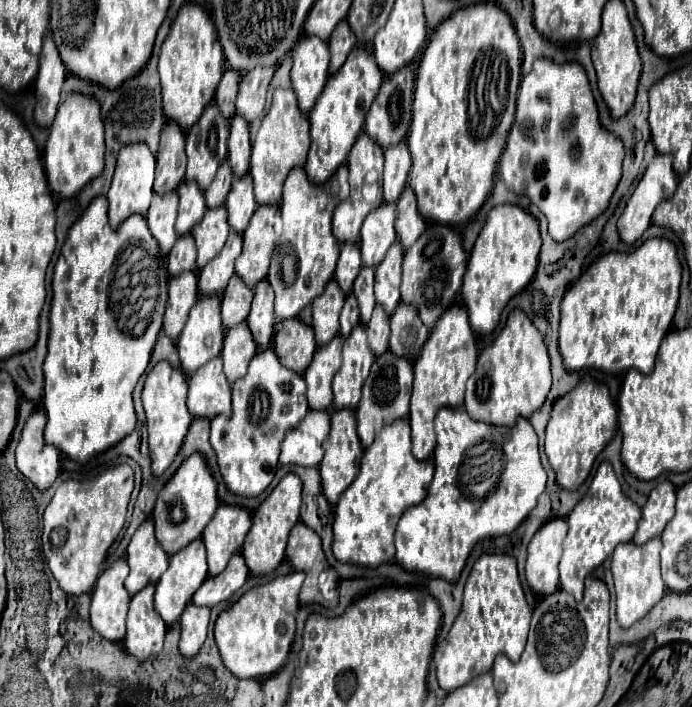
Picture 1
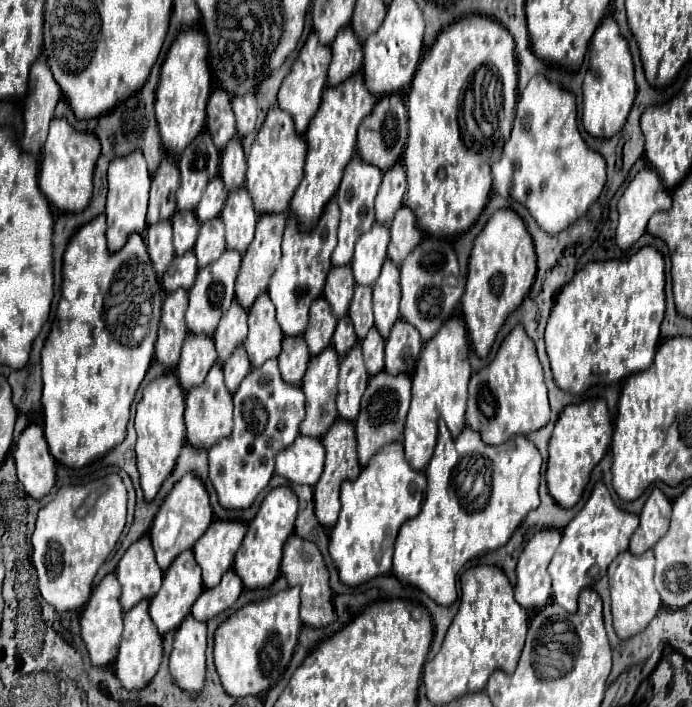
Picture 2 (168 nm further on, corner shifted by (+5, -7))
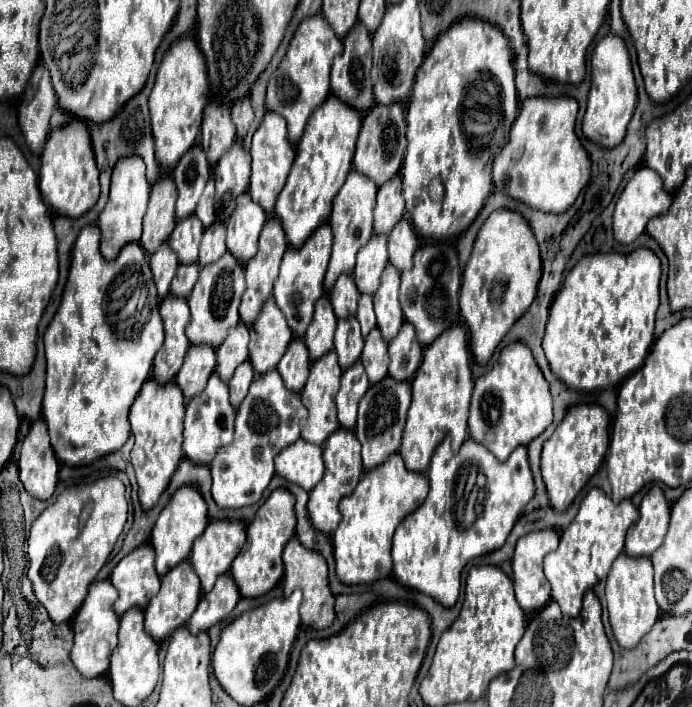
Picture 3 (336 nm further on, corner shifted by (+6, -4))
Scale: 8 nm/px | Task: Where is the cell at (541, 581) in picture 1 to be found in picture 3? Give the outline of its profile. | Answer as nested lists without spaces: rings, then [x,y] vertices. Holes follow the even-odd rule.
[[[543,529],[541,533],[527,533],[517,541],[515,555],[513,555],[513,581],[515,581],[515,595],[523,611],[539,611],[551,599],[551,587],[543,573],[543,557],[555,551],[559,545],[559,533],[555,529]]]

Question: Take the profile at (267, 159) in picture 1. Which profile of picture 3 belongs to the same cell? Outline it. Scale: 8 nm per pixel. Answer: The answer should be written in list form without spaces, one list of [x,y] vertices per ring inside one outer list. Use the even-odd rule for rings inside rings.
[[[267,111],[259,129],[253,135],[253,143],[251,143],[251,159],[253,159],[253,167],[251,167],[251,183],[249,183],[249,195],[253,197],[253,201],[257,201],[257,205],[261,205],[265,209],[265,213],[273,213],[275,201],[287,181],[289,169],[293,165],[293,143],[287,137],[287,125],[285,119],[281,119],[277,113]]]

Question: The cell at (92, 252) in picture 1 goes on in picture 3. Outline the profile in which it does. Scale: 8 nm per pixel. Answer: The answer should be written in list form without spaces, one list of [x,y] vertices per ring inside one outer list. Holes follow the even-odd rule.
[[[87,225],[81,229],[73,253],[69,279],[61,305],[45,331],[47,387],[43,397],[43,419],[49,431],[49,443],[57,459],[65,465],[87,465],[107,453],[123,447],[129,437],[127,413],[141,385],[149,379],[153,357],[163,345],[163,325],[159,317],[159,295],[153,285],[149,257],[137,241],[125,245],[117,259],[105,261],[99,253],[101,229]]]

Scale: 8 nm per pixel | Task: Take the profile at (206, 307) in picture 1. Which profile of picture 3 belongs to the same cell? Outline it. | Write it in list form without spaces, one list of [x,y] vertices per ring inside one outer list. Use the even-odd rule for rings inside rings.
[[[191,345],[189,347],[183,367],[175,377],[177,385],[181,387],[187,399],[195,397],[197,393],[205,389],[205,383],[209,375],[215,371],[215,365],[217,365],[217,357],[211,345]]]

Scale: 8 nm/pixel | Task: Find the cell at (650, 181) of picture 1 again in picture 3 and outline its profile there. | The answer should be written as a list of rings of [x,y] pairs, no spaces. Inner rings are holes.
[[[649,167],[637,169],[635,175],[625,185],[625,189],[623,189],[623,193],[615,205],[615,213],[613,213],[613,235],[615,235],[615,239],[621,245],[631,245],[645,231],[647,221],[655,215],[665,213],[665,209],[669,209],[669,205],[671,205],[671,195],[665,193],[665,189],[661,187],[661,179],[657,177],[657,173],[653,173]]]

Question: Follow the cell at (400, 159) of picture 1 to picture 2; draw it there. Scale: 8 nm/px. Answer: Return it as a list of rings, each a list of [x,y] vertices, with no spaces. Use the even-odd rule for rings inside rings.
[[[394,164],[390,172],[382,176],[382,184],[376,196],[376,222],[378,224],[390,224],[394,220],[394,214],[404,204],[406,194],[406,174],[402,172],[402,164]]]

